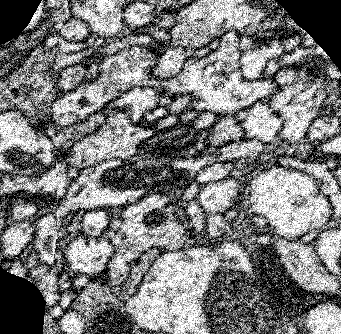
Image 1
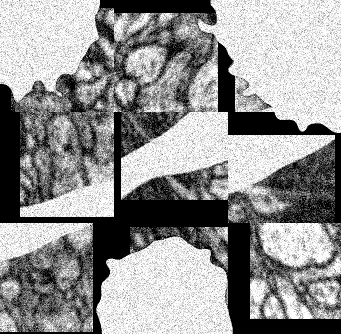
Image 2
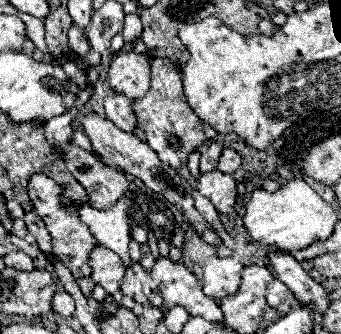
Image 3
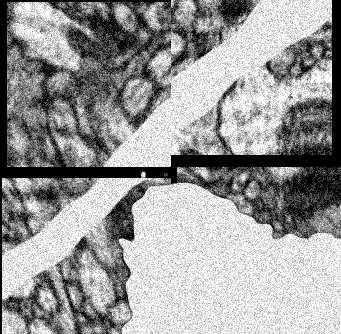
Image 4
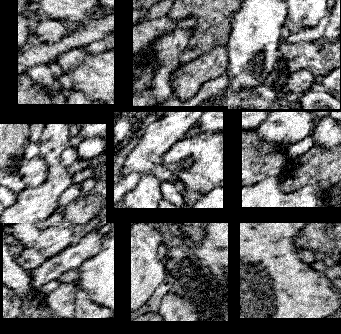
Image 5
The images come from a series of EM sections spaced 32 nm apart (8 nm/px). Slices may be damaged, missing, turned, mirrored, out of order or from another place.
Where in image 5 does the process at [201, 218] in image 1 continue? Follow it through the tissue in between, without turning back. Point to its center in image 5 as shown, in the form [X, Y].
[168, 191]

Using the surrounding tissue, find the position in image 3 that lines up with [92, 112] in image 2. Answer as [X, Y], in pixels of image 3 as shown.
[71, 164]

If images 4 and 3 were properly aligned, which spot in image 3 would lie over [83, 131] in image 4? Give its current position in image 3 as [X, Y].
[100, 162]

